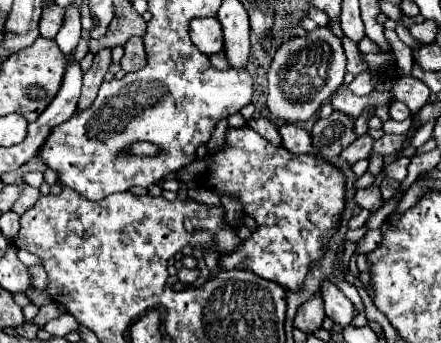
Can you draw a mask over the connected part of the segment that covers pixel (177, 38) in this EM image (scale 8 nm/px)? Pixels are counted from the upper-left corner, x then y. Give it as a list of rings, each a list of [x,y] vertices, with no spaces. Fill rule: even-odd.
[[[169,20],[157,26],[149,26],[149,36],[145,38],[145,50],[151,54],[145,68],[133,74],[125,74],[121,80],[103,82],[95,102],[83,110],[75,112],[69,120],[55,126],[45,144],[39,150],[39,158],[47,168],[55,170],[59,180],[77,190],[89,200],[101,200],[107,194],[125,192],[129,186],[151,186],[161,182],[167,174],[177,172],[195,160],[199,146],[211,140],[211,134],[219,120],[229,118],[251,102],[253,80],[247,70],[217,70],[209,58],[193,46],[187,34],[187,20]],[[135,142],[151,142],[159,148],[155,156],[135,156],[127,148]]]

